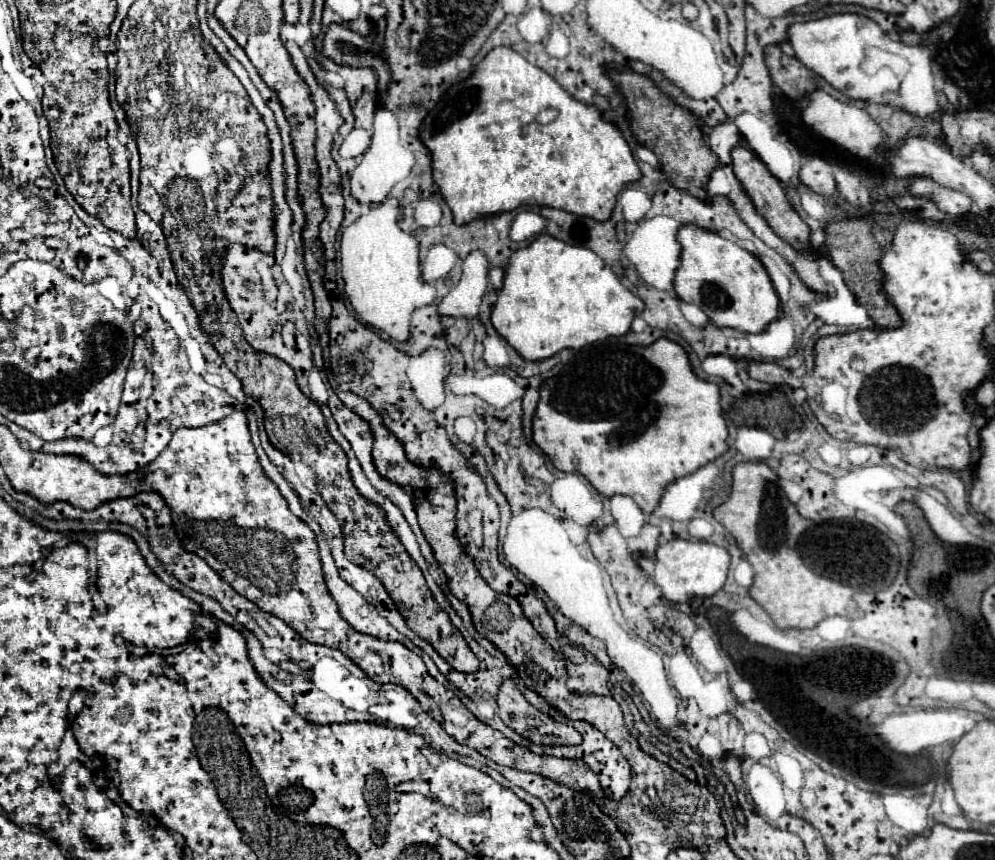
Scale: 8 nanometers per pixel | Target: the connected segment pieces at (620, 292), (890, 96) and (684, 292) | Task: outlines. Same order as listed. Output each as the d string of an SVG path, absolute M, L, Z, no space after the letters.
M541 234L529 246L513 252L505 282L499 292L499 298L493 306L491 322L495 330L525 358L525 360L543 360L565 348L583 348L597 340L609 336L623 336L629 332L633 318L643 312L645 304L635 294L631 294L615 276L615 272L589 248L571 246L563 240L557 240L549 234Z
M833 14L821 20L795 24L791 26L789 42L807 68L853 100L887 104L917 118L927 118L939 110L929 50L925 46L899 46L889 40L879 24L865 16Z
M683 226L677 234L683 248L681 266L675 274L675 294L683 302L697 304L713 324L741 332L763 332L779 316L779 296L763 264L731 240L697 226Z

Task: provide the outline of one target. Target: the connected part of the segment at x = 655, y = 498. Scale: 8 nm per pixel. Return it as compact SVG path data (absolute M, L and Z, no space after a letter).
M659 338L649 346L629 346L629 344L623 344L621 340L605 340L605 342L597 342L589 348L585 348L583 352L579 352L577 360L569 362L567 368L561 370L561 374L545 380L545 384L541 386L541 398L539 398L539 406L537 406L535 420L533 420L533 440L535 440L535 444L551 458L551 462L559 470L563 470L563 472L575 472L577 470L579 474L583 474L595 486L595 490L601 496L611 498L611 496L623 494L623 496L633 498L645 514L651 514L657 508L667 484L671 484L673 480L677 480L681 476L687 476L687 474L695 472L703 464L709 464L711 460L725 454L727 448L729 448L727 446L727 436L729 436L729 430L727 430L723 410L721 410L719 386L713 384L713 382L705 382L705 380L697 378L693 368L691 368L691 360L689 360L687 352L683 350L683 346L679 346L677 342L671 342L667 338Z

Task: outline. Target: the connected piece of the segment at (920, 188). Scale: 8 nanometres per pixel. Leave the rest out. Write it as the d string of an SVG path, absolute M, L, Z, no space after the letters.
M915 178L911 184L911 194L919 194L933 200L949 216L963 216L973 210L973 200L969 196L949 190L929 178Z

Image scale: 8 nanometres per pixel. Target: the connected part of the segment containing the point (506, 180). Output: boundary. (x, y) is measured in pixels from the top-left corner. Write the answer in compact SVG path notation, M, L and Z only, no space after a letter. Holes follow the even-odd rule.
M493 48L469 80L455 84L443 96L423 120L421 140L431 148L433 180L453 210L455 224L467 224L475 216L509 212L523 204L551 206L605 222L611 216L619 192L641 178L641 170L621 130L605 120L603 112L595 106L569 96L553 76L529 64L511 48ZM547 108L559 110L559 116L549 124L539 124L537 114Z

